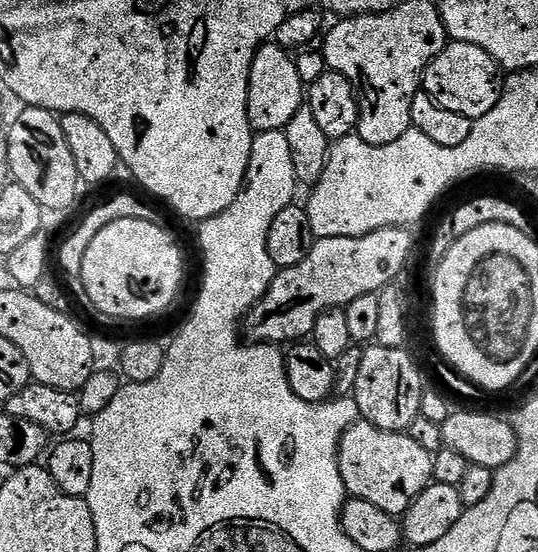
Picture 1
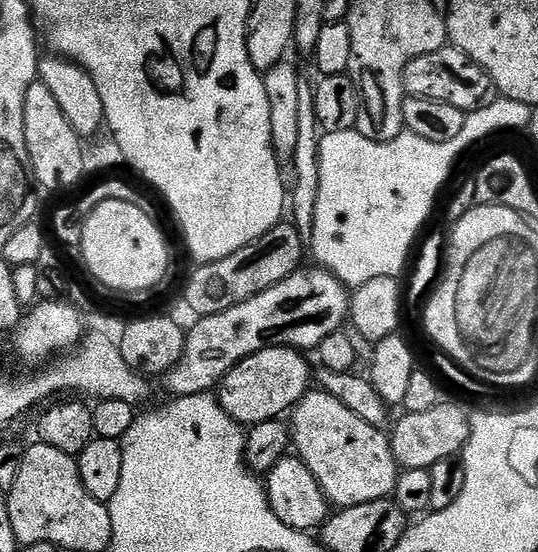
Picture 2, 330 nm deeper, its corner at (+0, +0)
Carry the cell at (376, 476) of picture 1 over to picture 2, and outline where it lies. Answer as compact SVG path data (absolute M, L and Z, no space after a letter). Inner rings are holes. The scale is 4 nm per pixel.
M310 390L296 403L290 413L290 440L295 455L314 474L329 505L337 509L387 500L396 491L398 465L389 433L362 422L330 394Z

